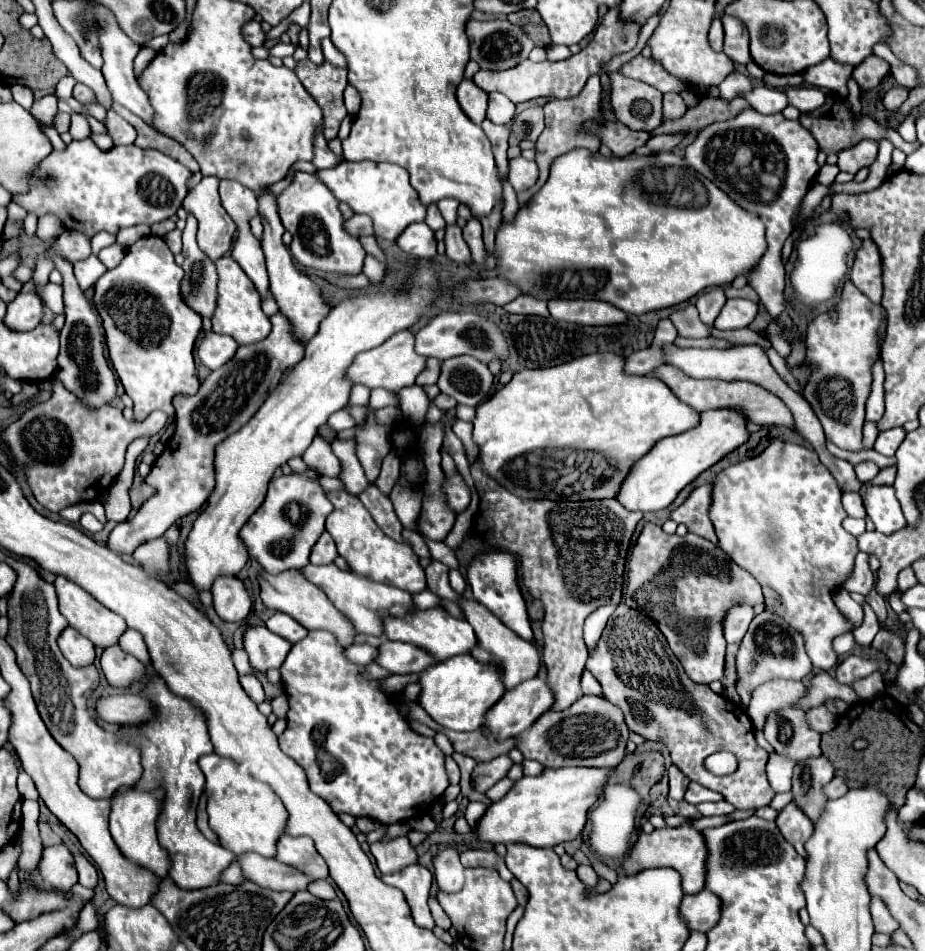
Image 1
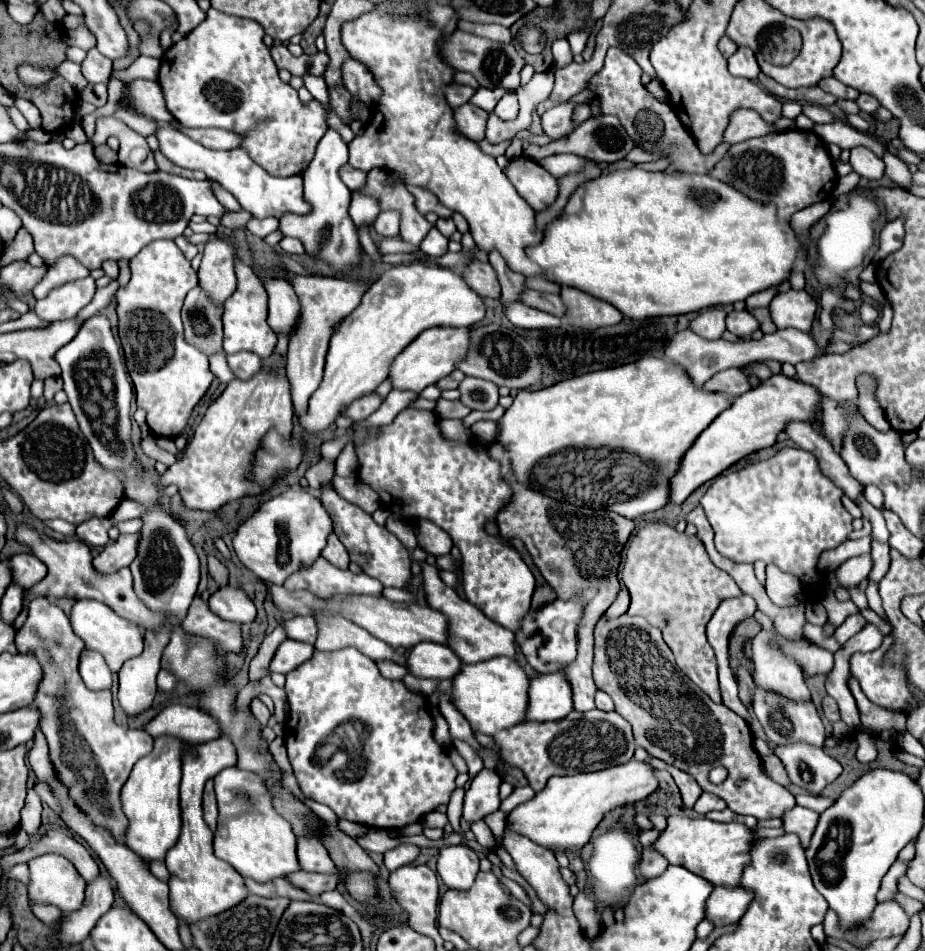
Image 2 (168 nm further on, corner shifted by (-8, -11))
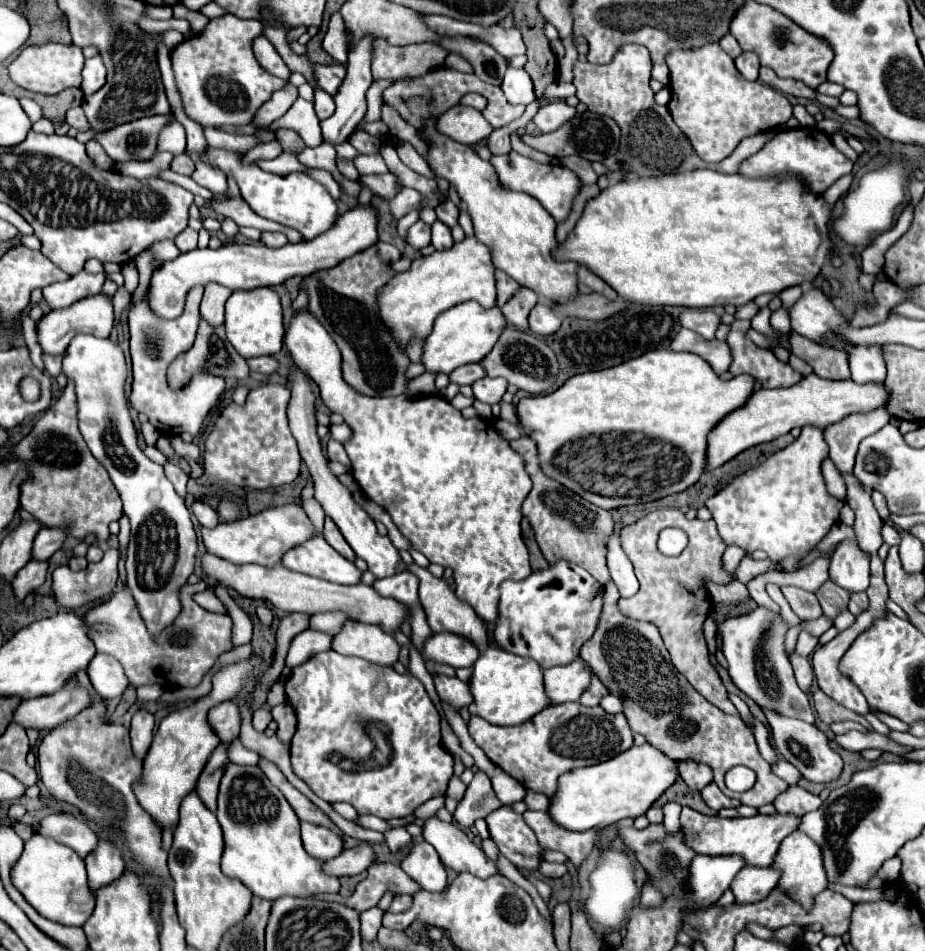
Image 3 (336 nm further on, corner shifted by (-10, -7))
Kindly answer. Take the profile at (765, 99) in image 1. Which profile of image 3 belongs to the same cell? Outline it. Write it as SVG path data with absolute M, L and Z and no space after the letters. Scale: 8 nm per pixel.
M794 106L794 118L800 122L800 126L806 126L806 128L814 128L816 126L816 120L806 112L804 106Z

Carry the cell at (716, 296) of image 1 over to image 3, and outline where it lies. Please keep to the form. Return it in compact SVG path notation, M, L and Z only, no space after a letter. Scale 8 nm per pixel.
M684 310L680 314L680 324L682 328L688 328L692 332L698 332L706 340L712 340L720 318L712 310Z

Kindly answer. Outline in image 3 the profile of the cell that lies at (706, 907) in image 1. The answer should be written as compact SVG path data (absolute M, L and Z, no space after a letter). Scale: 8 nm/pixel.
M746 866L742 868L742 872L738 872L730 888L738 904L746 904L746 902L752 904L752 902L764 900L772 892L772 888L778 884L778 880L780 880L780 872L772 866L766 866L766 868Z

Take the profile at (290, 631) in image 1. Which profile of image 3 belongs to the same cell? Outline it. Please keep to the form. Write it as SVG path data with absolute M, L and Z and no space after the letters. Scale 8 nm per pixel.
M322 612L322 614L314 614L310 618L310 628L328 632L334 636L340 632L340 628L346 620L348 620L348 616L342 616L342 612Z

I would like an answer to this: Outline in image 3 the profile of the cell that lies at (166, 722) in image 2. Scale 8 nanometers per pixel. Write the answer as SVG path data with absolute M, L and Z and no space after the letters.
M224 702L210 710L210 724L222 742L232 742L240 734L242 714L236 702Z

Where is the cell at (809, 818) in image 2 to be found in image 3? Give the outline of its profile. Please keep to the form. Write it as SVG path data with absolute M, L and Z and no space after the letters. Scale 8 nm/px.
M788 786L786 792L782 792L782 796L778 796L774 800L774 808L778 812L792 812L796 816L804 816L810 810L816 810L822 804L822 800L814 794L810 794L808 790L804 790L802 786Z

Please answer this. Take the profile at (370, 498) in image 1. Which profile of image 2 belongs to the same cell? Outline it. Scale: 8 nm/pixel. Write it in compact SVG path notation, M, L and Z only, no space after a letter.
M420 562L422 566L422 578L424 578L424 588L426 588L426 598L430 608L436 608L440 612L444 612L444 616L450 622L450 648L456 652L456 656L460 656L460 660L464 664L474 664L474 662L482 662L488 658L496 658L496 656L508 656L508 658L516 658L518 656L518 644L516 644L516 636L514 632L510 632L508 628L488 620L474 604L470 604L468 600L464 600L462 596L458 596L458 592L450 586L446 586L440 580L440 574L434 566Z

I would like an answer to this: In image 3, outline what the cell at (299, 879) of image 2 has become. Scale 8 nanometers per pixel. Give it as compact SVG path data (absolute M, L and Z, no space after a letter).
M362 842L356 848L342 850L342 856L336 856L334 860L328 860L324 864L324 872L330 874L330 876L336 876L336 878L354 876L354 874L364 872L374 860L376 860L374 848L366 842Z

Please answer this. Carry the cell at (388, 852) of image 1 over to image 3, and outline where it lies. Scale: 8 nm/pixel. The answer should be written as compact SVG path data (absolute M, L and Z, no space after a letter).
M390 828L390 830L384 832L384 840L386 840L388 848L390 848L392 852L396 852L396 850L400 850L402 846L406 846L406 844L412 840L412 836L406 832L406 828Z

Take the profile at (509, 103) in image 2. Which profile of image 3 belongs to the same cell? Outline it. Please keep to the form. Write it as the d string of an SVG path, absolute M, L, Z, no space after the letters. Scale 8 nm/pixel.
M510 60L506 66L506 76L502 80L502 90L510 104L530 104L536 100L530 74L524 68L514 68Z

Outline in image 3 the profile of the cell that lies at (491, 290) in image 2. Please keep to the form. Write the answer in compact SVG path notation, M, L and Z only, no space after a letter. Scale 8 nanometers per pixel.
M496 270L496 280L498 280L498 286L496 286L498 288L498 300L496 300L496 304L502 306L510 300L510 296L514 296L514 292L518 292L520 284L514 278L506 276L506 272L502 272L502 270Z

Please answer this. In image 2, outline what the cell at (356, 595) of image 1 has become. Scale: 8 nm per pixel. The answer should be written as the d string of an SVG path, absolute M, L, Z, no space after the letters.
M322 556L308 568L296 572L284 582L288 590L308 590L324 600L332 596L382 596L384 586L368 574L352 574L350 570L334 568Z

